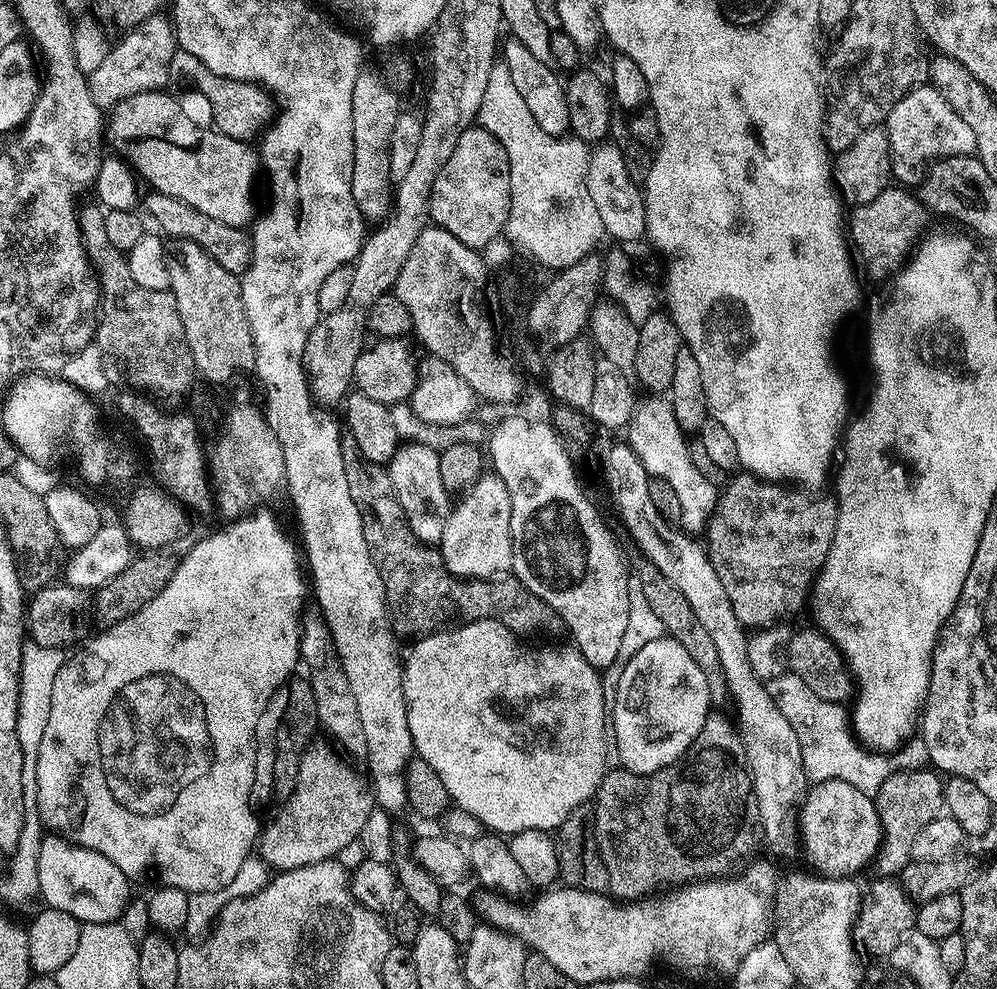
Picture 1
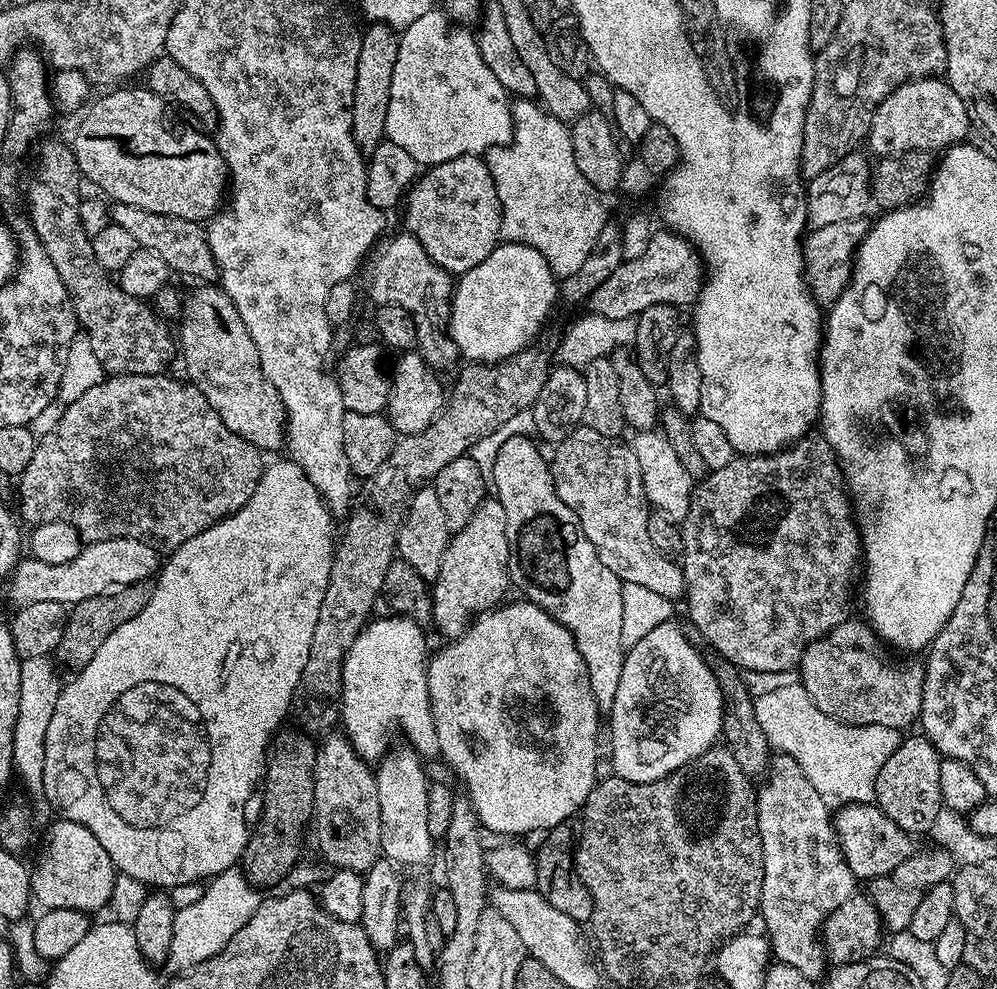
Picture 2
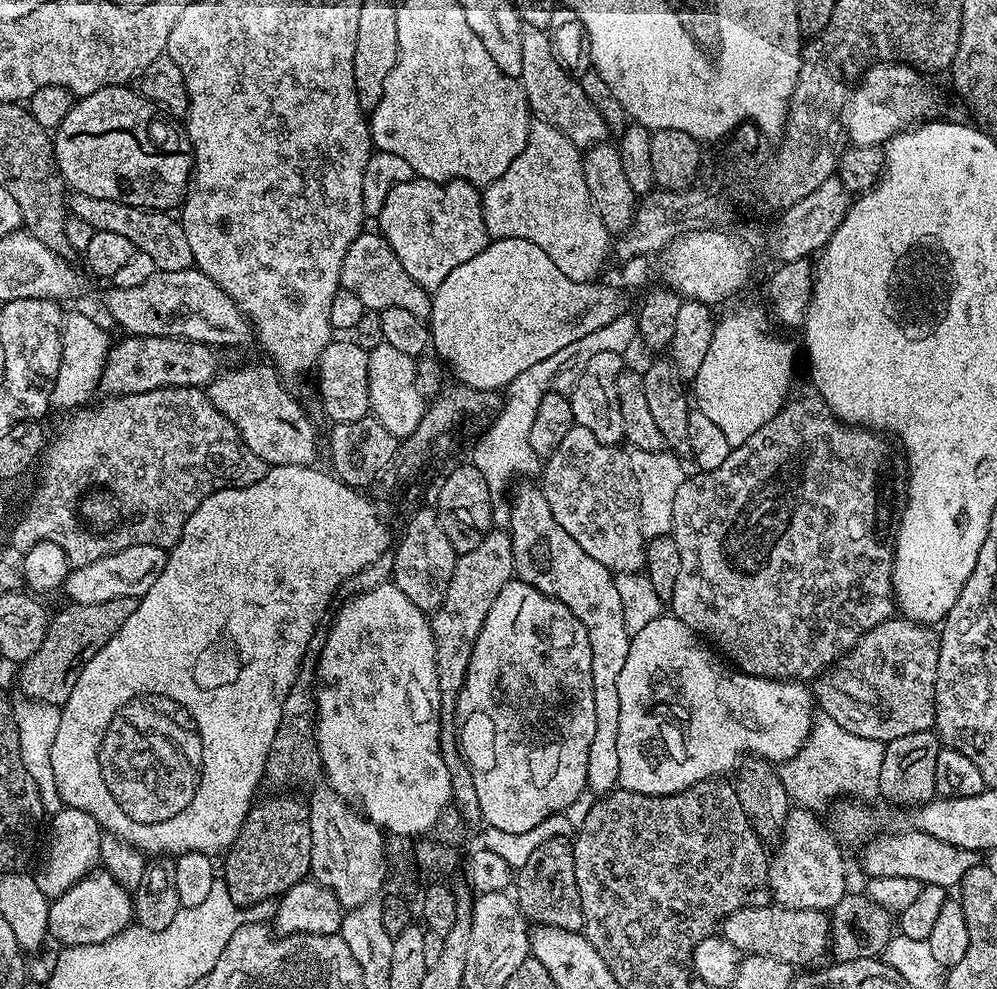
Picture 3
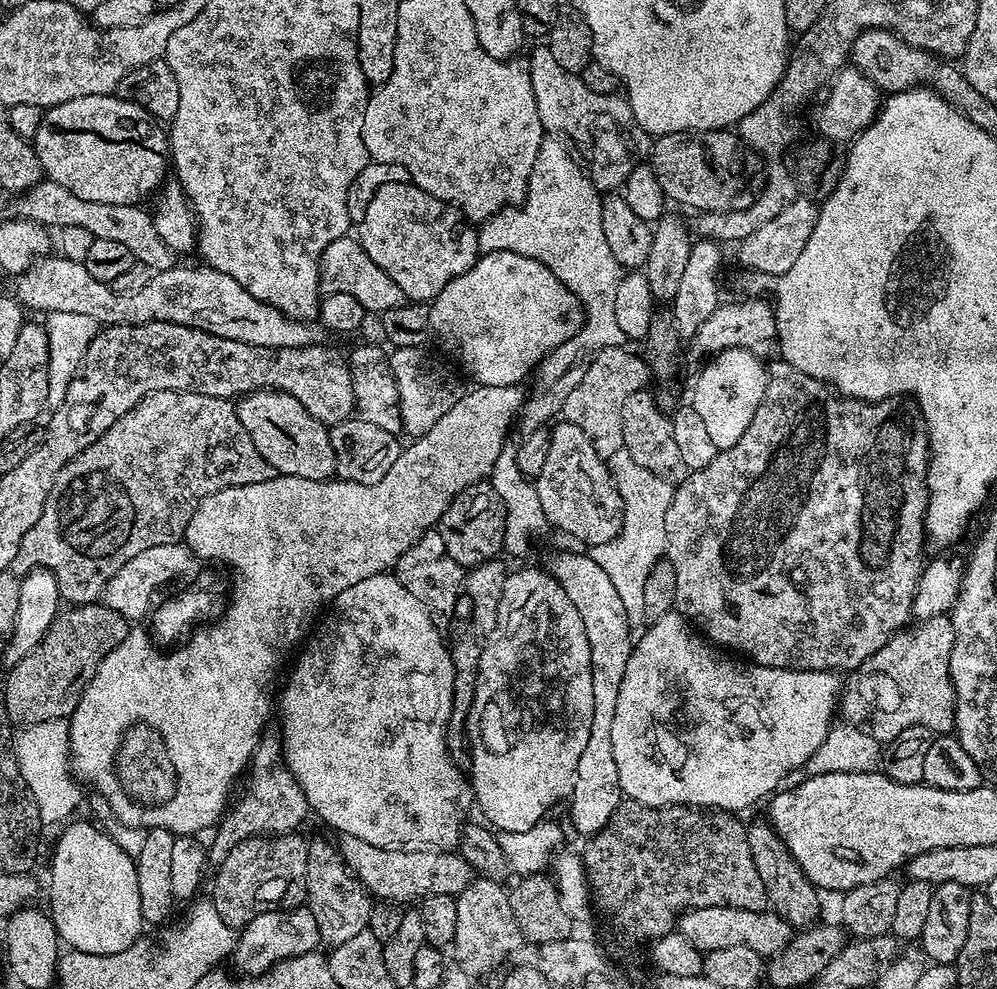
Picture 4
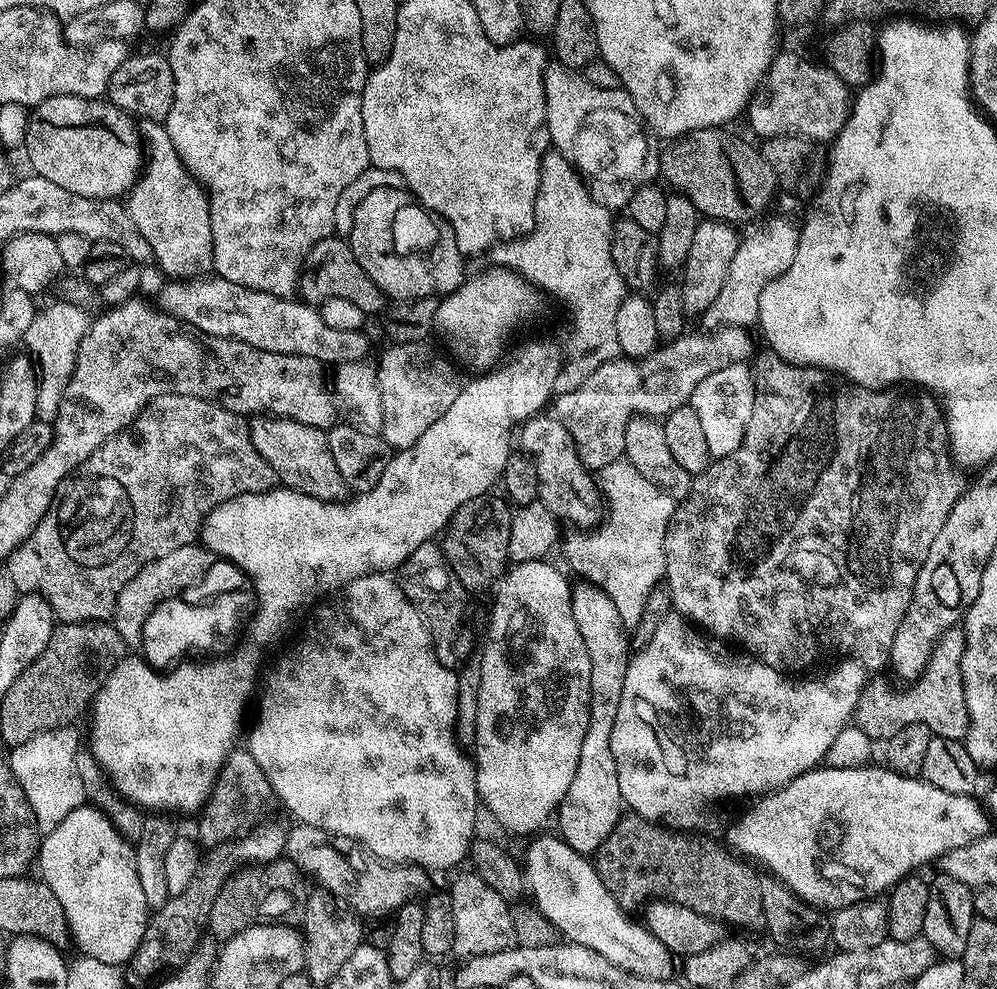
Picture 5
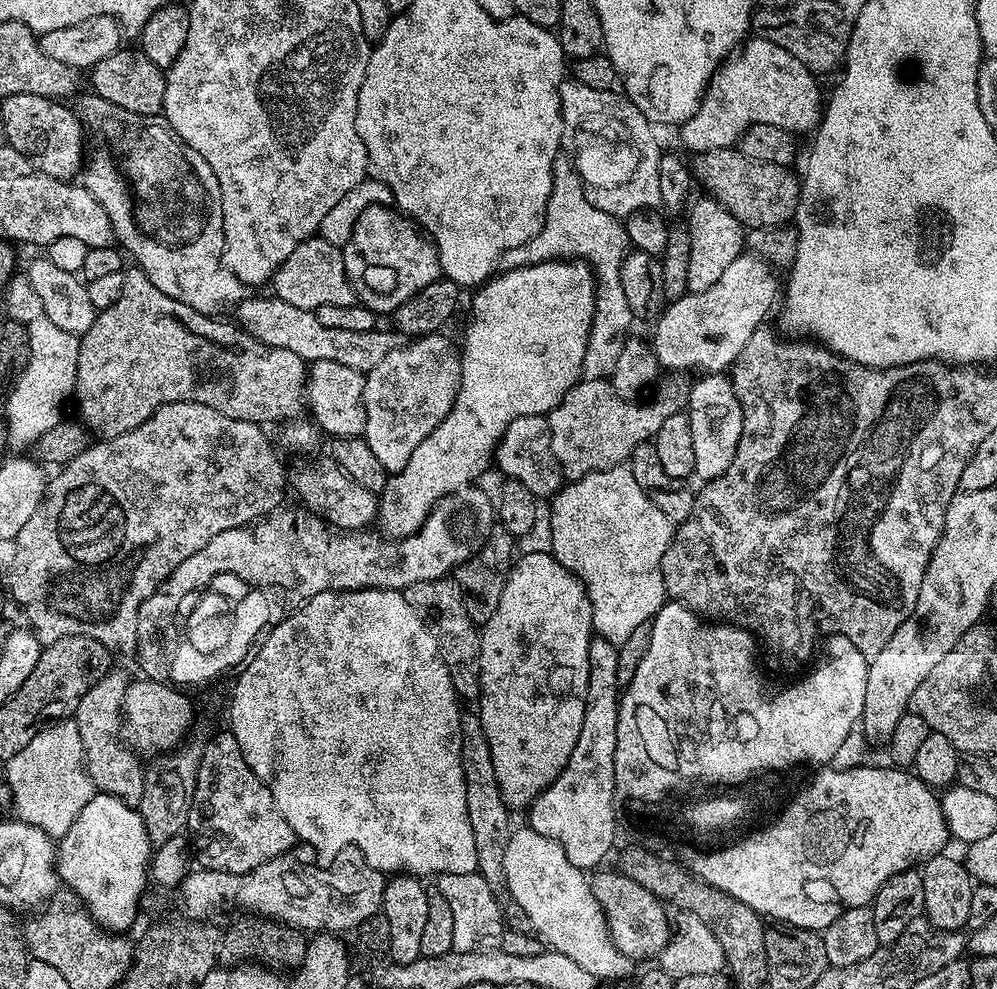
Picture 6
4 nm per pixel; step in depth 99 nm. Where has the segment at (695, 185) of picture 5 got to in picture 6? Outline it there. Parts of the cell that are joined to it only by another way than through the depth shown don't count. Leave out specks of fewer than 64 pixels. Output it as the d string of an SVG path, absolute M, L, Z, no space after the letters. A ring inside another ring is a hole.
M735 147L731 148L715 148L709 152L699 153L694 160L694 176L705 188L707 195L711 199L719 202L726 210L730 210L730 214L734 214L734 218L738 218L738 222L744 225L745 229L754 228L778 228L789 223L788 220L795 212L798 212L800 203L800 186L801 177L792 173L791 167L784 167L776 164L764 164L762 161L748 160Z

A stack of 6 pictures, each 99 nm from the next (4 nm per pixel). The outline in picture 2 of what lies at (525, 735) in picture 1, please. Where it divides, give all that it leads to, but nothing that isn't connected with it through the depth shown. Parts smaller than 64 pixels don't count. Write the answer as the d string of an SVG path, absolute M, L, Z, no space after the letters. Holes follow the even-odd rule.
M519 598L513 604L501 603L499 606L481 612L469 624L463 636L455 637L445 648L431 653L428 662L428 689L432 703L432 717L436 727L438 740L438 756L444 759L454 771L460 775L464 783L463 791L472 799L472 805L483 827L493 834L505 832L505 837L520 838L523 832L543 833L549 828L571 821L572 815L579 813L584 807L590 790L598 782L596 776L596 739L600 736L600 719L602 713L596 705L594 690L590 686L590 674L586 670L586 662L582 662L582 654L578 654L576 639L550 613L542 610L527 598Z

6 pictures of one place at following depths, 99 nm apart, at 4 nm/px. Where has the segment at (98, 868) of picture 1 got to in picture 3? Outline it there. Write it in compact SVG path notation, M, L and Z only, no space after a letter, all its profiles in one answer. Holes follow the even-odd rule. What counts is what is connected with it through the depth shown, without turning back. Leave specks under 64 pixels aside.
M67 806L51 813L50 820L52 825L48 828L48 849L44 852L44 861L40 865L39 863L35 865L37 868L34 868L34 875L42 894L55 898L66 894L72 886L97 867L102 829L97 820L86 814L86 810Z

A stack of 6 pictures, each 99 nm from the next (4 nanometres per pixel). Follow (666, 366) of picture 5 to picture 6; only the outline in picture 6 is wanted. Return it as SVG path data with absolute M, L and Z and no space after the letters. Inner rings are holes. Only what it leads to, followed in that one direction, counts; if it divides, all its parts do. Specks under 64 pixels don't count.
M668 374L665 377L664 381L661 379L655 385L656 393L653 394L649 404L623 400L612 389L612 385L607 379L587 380L584 378L573 386L562 398L562 402L558 402L558 406L554 406L546 416L550 430L550 446L554 450L554 458L560 463L561 473L569 481L574 481L582 479L591 472L601 472L625 463L639 444L647 444L656 437L658 426L662 426L662 422L666 422L666 418L670 418L670 414L685 411L692 389L689 377L684 374Z

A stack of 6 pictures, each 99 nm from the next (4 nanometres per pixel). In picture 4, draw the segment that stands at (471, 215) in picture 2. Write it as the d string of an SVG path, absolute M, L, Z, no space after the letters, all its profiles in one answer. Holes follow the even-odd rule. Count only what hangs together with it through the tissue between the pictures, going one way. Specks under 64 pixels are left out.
M411 182L378 186L378 194L370 198L358 228L358 239L366 254L398 282L398 290L412 302L433 301L447 283L474 267L481 255L477 229L464 213Z

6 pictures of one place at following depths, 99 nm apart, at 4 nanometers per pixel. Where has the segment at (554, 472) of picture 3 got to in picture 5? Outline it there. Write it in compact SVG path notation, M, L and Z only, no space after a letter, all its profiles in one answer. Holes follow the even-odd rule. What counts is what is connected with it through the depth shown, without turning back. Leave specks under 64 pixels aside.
M552 414L528 417L518 428L518 440L524 443L527 453L538 474L540 494L538 500L559 518L569 520L572 526L592 526L602 512L602 497L593 473L584 467L576 453L576 444L570 438L566 426Z

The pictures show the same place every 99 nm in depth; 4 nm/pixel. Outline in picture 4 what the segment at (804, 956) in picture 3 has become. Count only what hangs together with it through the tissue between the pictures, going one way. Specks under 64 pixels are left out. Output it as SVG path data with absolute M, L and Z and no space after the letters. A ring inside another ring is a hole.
M722 906L688 909L679 917L678 931L702 954L714 950L726 950L726 946L747 946L765 958L778 955L794 935L792 925L787 924L780 917L780 913L775 910L755 912L741 908L723 908Z

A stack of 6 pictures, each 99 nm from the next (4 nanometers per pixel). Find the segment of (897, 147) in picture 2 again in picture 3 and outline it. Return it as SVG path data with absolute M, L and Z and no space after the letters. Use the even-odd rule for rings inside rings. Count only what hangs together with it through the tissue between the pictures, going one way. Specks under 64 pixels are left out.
M876 62L870 68L849 91L842 113L843 131L853 145L883 146L896 133L919 126L937 115L936 96L920 81L921 75L914 68L903 62Z

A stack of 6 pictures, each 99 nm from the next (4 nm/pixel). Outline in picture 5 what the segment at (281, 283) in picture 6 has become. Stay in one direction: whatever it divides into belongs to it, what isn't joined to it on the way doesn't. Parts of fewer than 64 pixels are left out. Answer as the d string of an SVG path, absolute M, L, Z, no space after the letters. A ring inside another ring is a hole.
M325 238L319 240L302 261L298 275L298 296L305 304L319 306L326 298L347 298L354 302L358 310L365 314L383 313L386 308L386 297L380 292L371 278L358 266L347 239Z

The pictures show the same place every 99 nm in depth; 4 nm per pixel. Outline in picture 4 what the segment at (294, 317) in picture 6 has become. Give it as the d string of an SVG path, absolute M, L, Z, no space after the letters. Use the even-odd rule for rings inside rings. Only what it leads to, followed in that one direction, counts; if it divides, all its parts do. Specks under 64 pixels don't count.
M49 254L15 277L14 295L25 309L32 311L33 308L41 314L90 314L100 326L145 324L161 320L197 328L223 340L246 342L250 346L305 348L321 343L321 329L315 323L283 316L274 306L254 298L250 290L238 286L230 274L222 274L222 270L207 266L180 267L173 266L165 272L153 274L142 290L123 296L113 290L111 284L103 284L98 282L98 278L93 278L83 263L70 262L59 254Z

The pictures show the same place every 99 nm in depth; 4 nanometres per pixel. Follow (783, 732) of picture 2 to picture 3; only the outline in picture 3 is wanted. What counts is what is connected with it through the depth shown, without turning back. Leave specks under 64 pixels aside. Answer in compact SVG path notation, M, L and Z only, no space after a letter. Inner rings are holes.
M817 711L804 748L794 759L781 763L778 771L789 801L797 805L816 806L812 804L824 804L835 796L868 802L872 795L875 797L880 791L883 757L884 744L881 741L858 738L858 734L842 730L834 718Z

